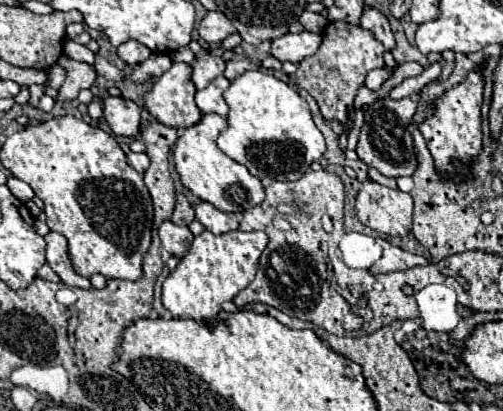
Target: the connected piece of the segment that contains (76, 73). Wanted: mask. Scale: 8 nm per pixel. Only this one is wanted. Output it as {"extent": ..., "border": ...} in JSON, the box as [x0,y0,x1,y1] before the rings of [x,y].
{"extent":[56,57,96,103],"border":[[[60,57],[58,63],[68,71],[66,81],[58,89],[58,97],[56,97],[58,103],[66,103],[66,101],[76,99],[82,89],[92,89],[94,81],[96,81],[96,71],[92,65],[82,63],[82,61],[74,61],[70,57]]]}

